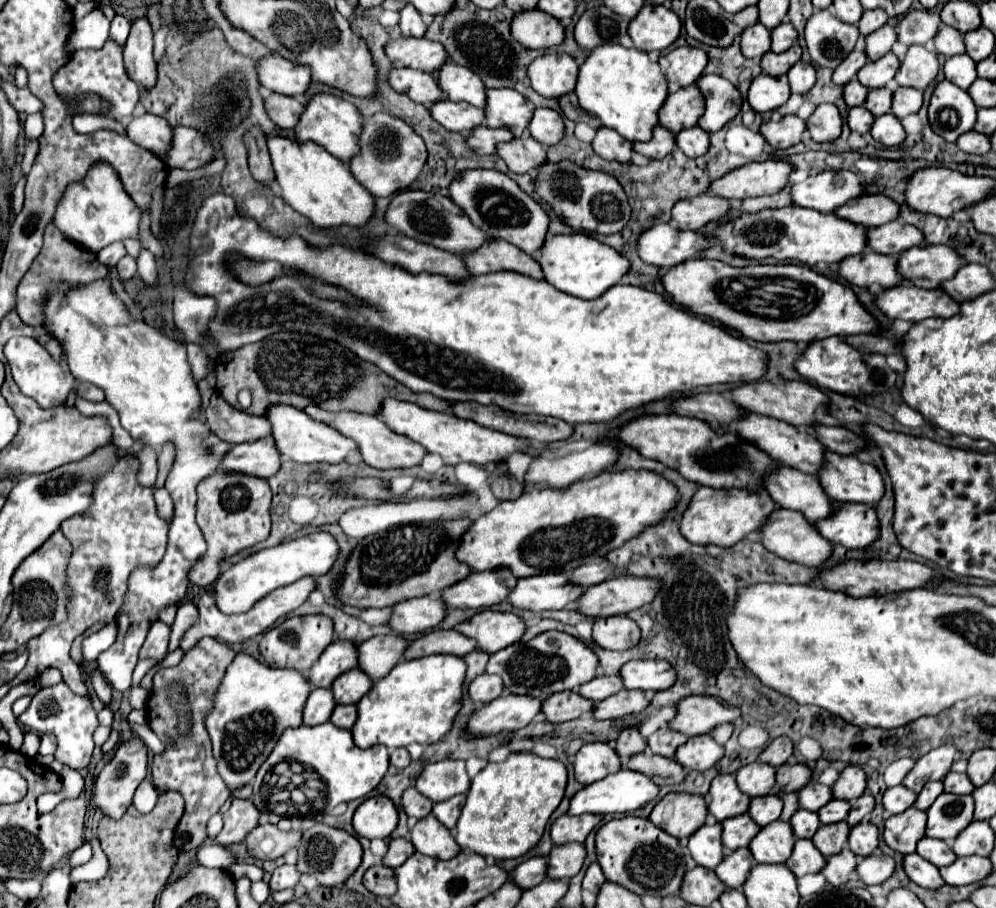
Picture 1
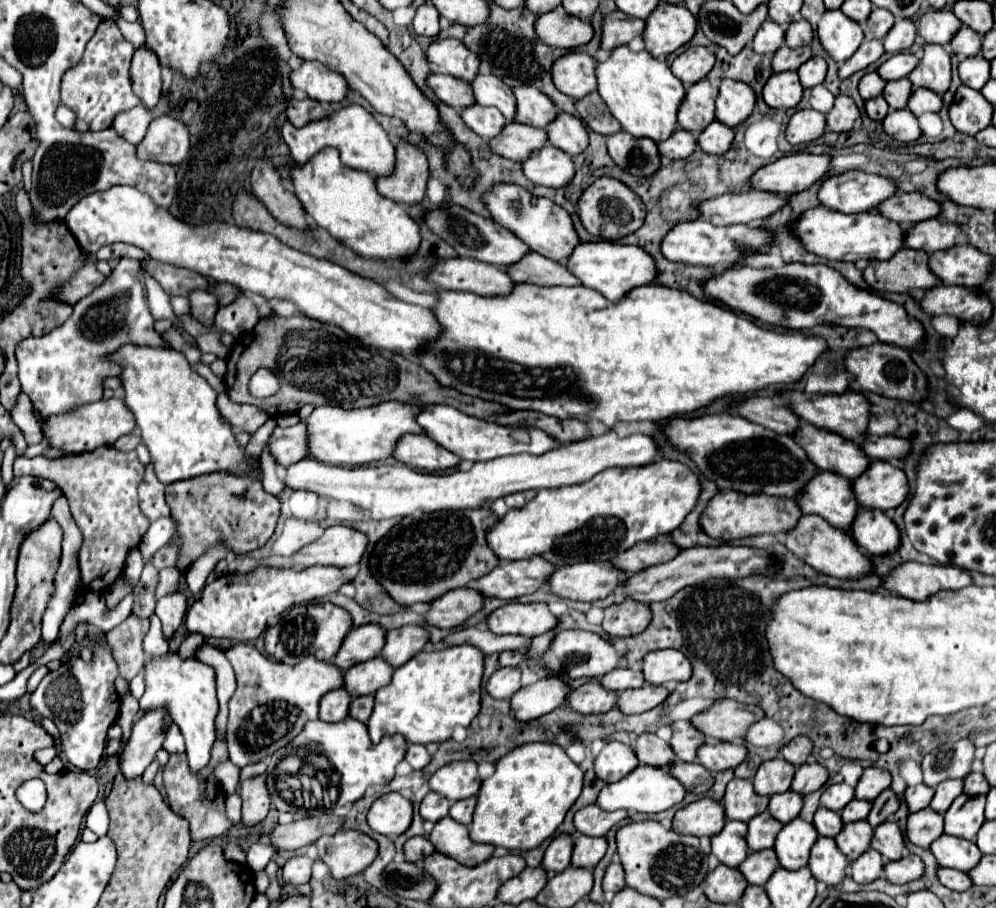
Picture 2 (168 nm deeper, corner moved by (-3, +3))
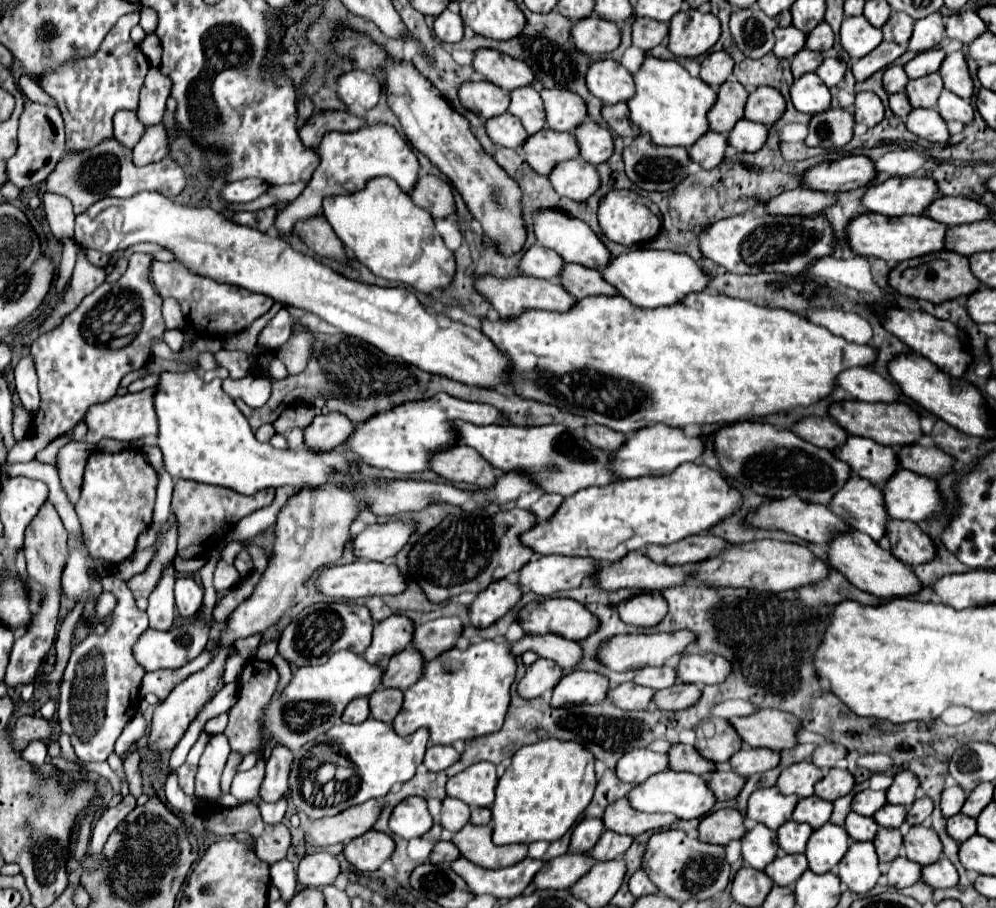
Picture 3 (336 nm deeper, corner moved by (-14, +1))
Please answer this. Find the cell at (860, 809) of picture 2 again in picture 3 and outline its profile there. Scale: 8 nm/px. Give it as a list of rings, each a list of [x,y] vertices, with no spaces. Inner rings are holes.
[[[885,804],[883,808],[879,808],[873,814],[873,820],[879,826],[887,826],[887,828],[899,828],[905,822],[905,806],[893,806],[893,804]]]

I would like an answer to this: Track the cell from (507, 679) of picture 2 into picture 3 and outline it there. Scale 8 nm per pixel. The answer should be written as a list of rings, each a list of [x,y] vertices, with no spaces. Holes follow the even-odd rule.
[[[539,658],[527,668],[525,676],[517,682],[517,694],[525,700],[537,698],[547,690],[551,690],[559,678],[561,678],[561,668],[551,660]]]

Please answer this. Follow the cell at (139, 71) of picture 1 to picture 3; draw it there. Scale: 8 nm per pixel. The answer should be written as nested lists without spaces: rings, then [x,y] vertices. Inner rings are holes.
[[[149,68],[137,108],[137,116],[145,126],[153,126],[163,120],[165,102],[169,94],[171,94],[171,80],[159,68]]]

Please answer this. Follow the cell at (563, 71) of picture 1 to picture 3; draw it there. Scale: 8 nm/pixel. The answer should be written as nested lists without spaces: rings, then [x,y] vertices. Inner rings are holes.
[[[611,58],[597,60],[587,70],[587,88],[603,104],[615,104],[631,98],[635,86],[631,86],[631,72]]]

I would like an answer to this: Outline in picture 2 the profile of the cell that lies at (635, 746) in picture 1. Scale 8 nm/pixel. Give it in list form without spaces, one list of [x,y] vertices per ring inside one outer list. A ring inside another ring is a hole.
[[[646,732],[646,734],[638,736],[634,742],[634,748],[636,748],[638,760],[644,764],[664,768],[664,766],[670,766],[676,762],[676,754],[672,752],[672,746],[664,740],[660,740],[656,734]]]

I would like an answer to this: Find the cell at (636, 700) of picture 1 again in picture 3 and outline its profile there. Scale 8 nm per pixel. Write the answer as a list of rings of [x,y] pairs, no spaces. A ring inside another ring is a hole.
[[[675,682],[673,686],[655,692],[653,704],[659,710],[683,710],[683,708],[693,706],[699,700],[699,694],[701,694],[699,686]]]

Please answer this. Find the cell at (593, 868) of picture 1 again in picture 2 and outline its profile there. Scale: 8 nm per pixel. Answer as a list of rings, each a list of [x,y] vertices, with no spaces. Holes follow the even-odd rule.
[[[618,856],[612,860],[612,864],[608,866],[606,870],[606,876],[604,876],[604,892],[620,892],[624,888],[624,868],[618,860]]]

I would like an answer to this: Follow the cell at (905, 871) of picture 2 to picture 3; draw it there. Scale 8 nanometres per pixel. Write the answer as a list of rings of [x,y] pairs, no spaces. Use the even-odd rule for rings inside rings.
[[[941,856],[937,862],[921,868],[921,880],[931,888],[951,888],[957,884],[957,870],[945,856]]]

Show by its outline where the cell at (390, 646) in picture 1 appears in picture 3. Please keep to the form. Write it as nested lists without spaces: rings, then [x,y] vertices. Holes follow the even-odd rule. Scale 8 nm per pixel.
[[[437,618],[415,628],[411,644],[421,652],[425,662],[437,658],[441,652],[453,648],[461,636],[463,624],[459,618]]]

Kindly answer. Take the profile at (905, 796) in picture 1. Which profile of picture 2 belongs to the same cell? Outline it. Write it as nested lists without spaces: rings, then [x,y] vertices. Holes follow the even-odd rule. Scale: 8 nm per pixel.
[[[926,784],[910,786],[906,790],[906,804],[908,804],[910,812],[918,812],[918,810],[928,808],[928,804],[932,802],[932,796],[934,796],[934,790],[930,786],[926,786]]]

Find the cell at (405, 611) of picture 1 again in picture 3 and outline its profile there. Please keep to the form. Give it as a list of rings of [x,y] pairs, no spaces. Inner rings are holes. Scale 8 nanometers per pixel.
[[[497,580],[487,590],[479,592],[477,598],[469,604],[469,620],[475,628],[487,628],[495,620],[499,620],[507,610],[511,610],[521,598],[519,586]]]

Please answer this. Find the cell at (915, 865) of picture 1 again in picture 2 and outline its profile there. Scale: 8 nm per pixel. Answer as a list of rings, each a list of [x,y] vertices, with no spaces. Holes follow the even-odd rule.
[[[940,868],[938,870],[938,878],[940,878],[940,882],[944,886],[948,886],[950,890],[956,890],[956,892],[964,892],[964,890],[972,888],[972,880],[968,880],[968,874],[960,872],[960,870]]]

